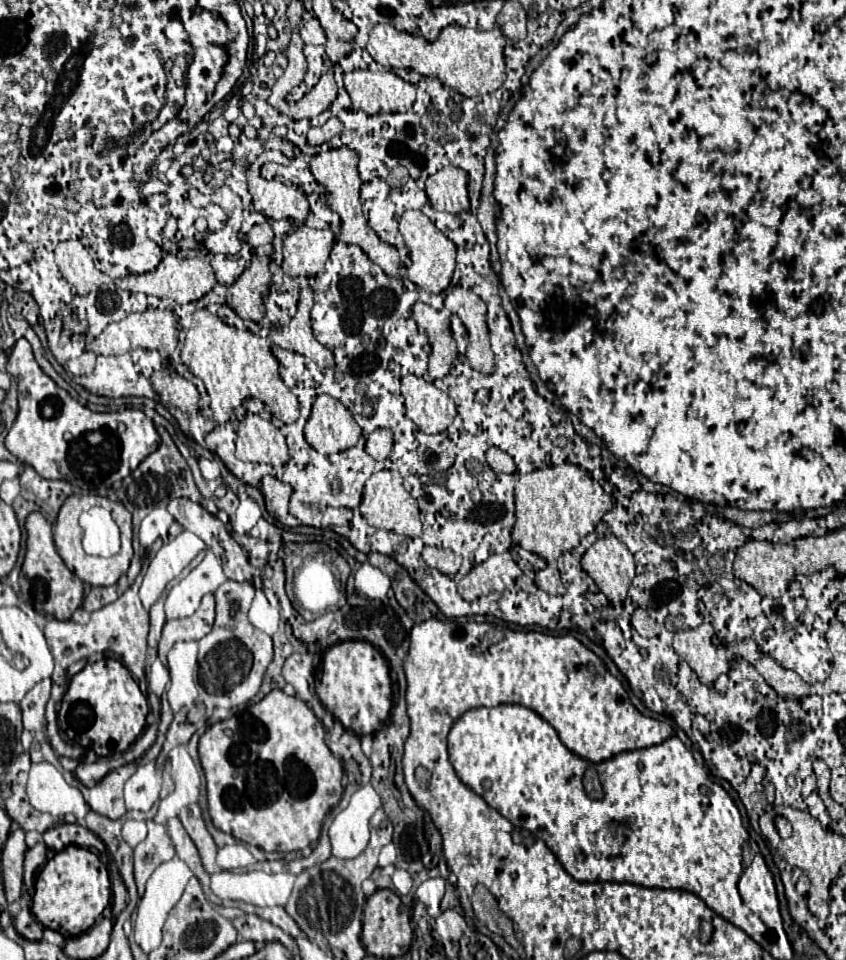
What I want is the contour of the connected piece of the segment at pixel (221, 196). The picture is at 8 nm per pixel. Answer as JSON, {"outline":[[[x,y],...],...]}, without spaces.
{"outline":[[[225,187],[217,189],[209,196],[209,201],[210,199],[211,202],[219,205],[227,214],[231,214],[242,209],[241,198],[237,195],[233,196],[233,193]]]}

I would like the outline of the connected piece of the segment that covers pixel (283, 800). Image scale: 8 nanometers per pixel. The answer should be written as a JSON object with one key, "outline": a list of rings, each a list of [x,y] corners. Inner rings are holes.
{"outline":[[[281,689],[271,691],[259,703],[247,705],[245,713],[211,725],[199,739],[199,759],[207,779],[209,815],[213,825],[267,853],[303,851],[317,843],[325,815],[343,795],[343,765],[325,745],[323,723],[305,705],[305,701],[285,695]]]}

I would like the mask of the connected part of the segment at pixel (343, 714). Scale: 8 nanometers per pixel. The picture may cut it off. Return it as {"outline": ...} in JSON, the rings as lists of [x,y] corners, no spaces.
{"outline":[[[337,643],[319,663],[317,697],[333,713],[333,717],[355,735],[371,735],[379,731],[391,713],[391,677],[387,659],[371,643]]]}

